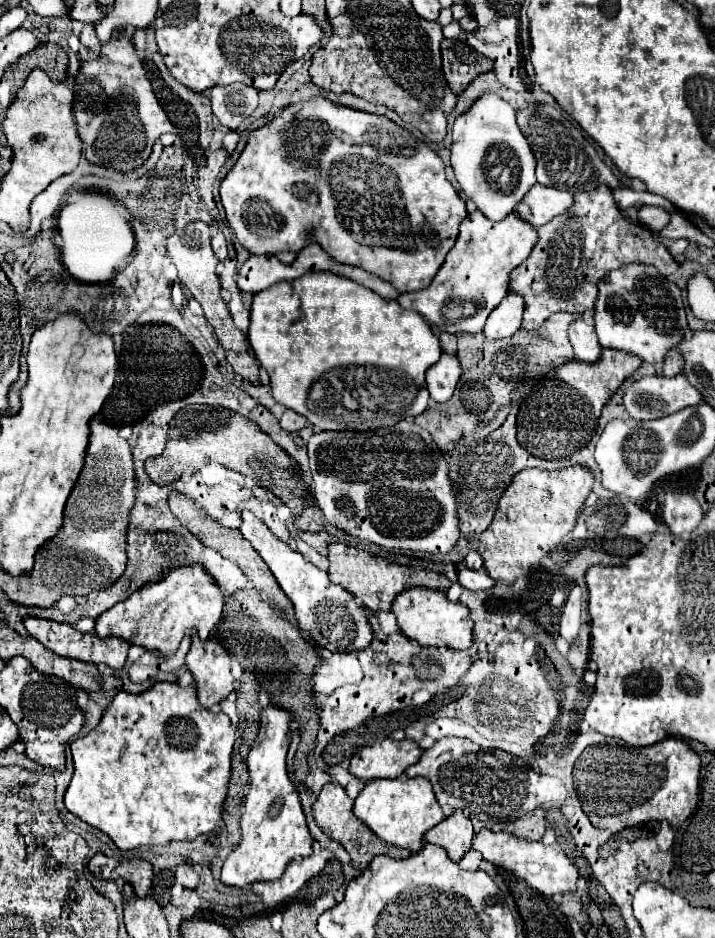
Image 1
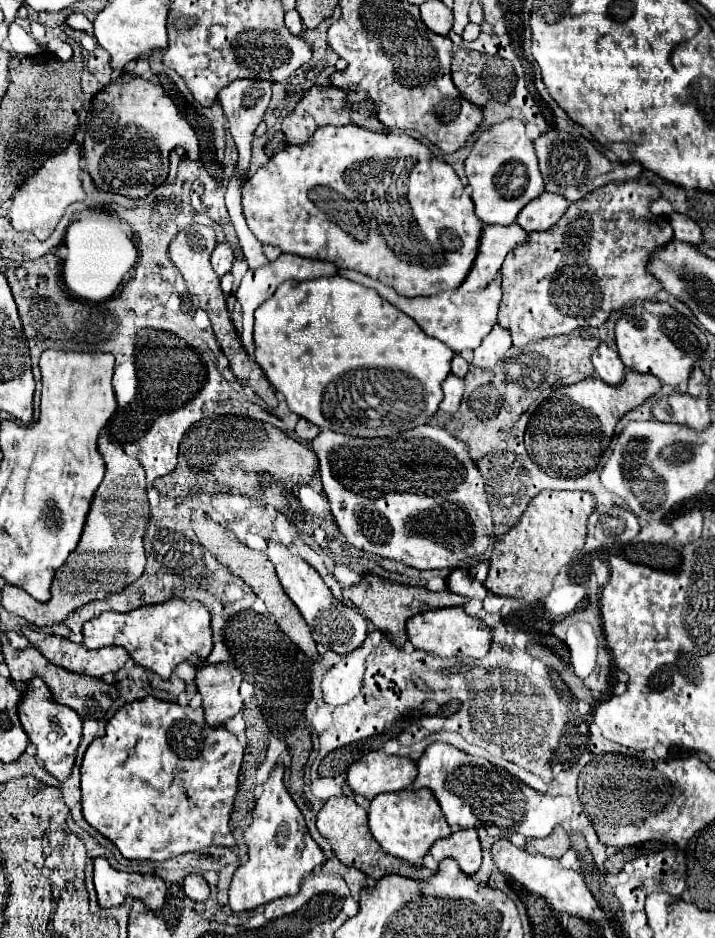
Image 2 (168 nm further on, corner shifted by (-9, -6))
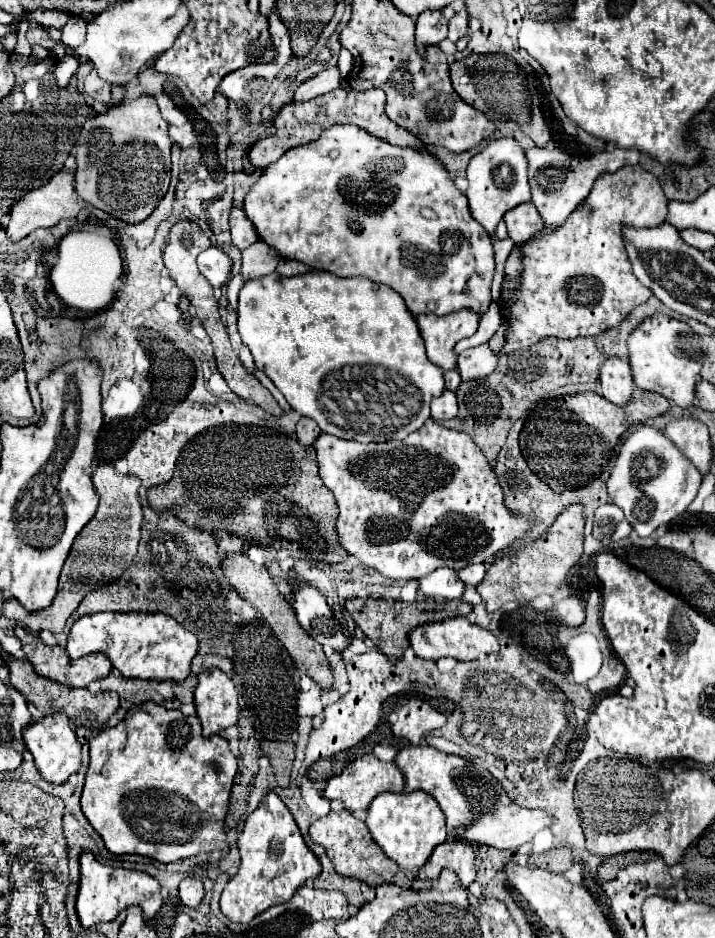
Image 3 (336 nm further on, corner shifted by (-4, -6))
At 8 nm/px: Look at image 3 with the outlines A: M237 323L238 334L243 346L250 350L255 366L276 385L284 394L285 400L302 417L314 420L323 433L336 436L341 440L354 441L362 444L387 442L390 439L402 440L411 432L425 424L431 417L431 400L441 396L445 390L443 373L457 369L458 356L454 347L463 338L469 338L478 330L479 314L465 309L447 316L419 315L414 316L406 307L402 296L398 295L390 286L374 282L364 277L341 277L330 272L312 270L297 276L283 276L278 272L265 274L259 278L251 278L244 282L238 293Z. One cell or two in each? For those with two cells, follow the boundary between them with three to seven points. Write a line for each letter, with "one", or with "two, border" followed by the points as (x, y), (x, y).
A: two, border (415, 316), (414, 319), (424, 343), (424, 351), (443, 372)

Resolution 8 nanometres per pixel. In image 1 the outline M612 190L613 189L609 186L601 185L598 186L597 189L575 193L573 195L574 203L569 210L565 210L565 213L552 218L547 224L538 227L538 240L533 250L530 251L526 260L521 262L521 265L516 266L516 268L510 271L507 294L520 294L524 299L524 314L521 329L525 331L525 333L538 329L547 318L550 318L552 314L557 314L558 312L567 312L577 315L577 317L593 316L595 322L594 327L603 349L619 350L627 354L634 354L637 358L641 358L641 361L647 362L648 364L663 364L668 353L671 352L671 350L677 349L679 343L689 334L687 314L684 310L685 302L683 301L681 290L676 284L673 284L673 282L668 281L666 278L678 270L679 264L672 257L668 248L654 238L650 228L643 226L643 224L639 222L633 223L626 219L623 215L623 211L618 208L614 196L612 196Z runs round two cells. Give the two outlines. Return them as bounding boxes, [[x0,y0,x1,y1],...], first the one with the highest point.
[[507,185,679,333],[593,264,689,364]]

